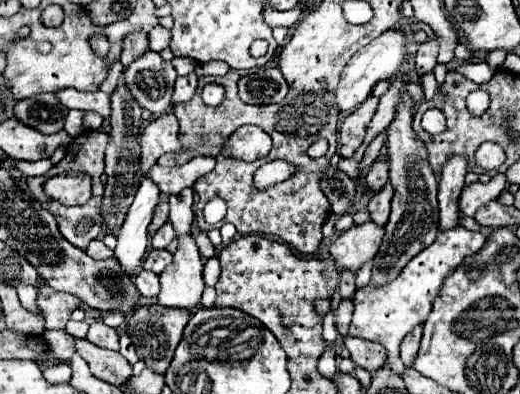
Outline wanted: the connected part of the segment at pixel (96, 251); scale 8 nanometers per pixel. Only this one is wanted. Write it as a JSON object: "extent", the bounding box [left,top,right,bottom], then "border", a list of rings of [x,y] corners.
{"extent":[87,239,113,259],"border":[[[95,239],[89,247],[87,247],[87,255],[93,257],[93,259],[107,259],[107,257],[113,257],[113,251],[109,247],[105,247],[103,241]]]}

